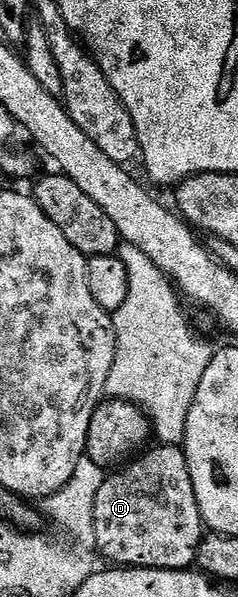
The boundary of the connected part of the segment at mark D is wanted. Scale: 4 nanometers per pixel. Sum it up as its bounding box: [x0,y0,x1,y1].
[93,446,205,571]

